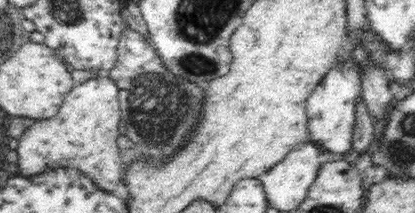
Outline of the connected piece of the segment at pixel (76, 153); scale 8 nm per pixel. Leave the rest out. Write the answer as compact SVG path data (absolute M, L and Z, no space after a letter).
M103 73L75 84L53 118L35 120L18 139L19 174L33 176L47 172L49 168L76 168L103 192L113 192L124 172L117 145L119 121L122 119L118 94L119 87Z

